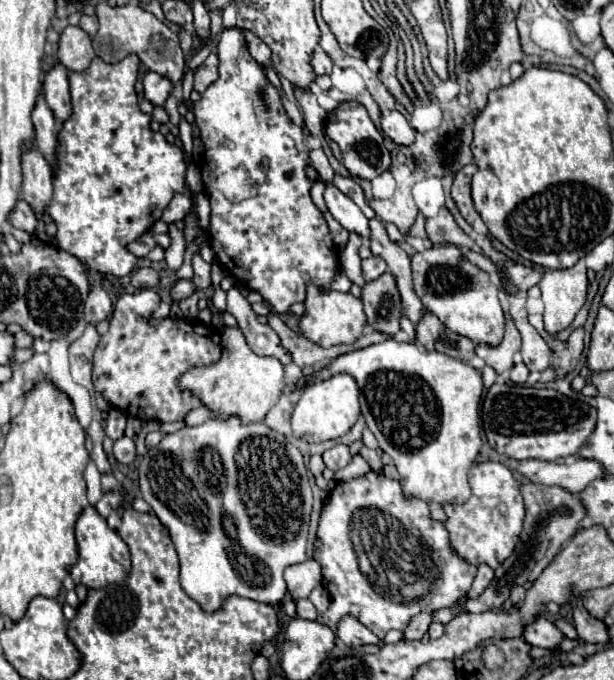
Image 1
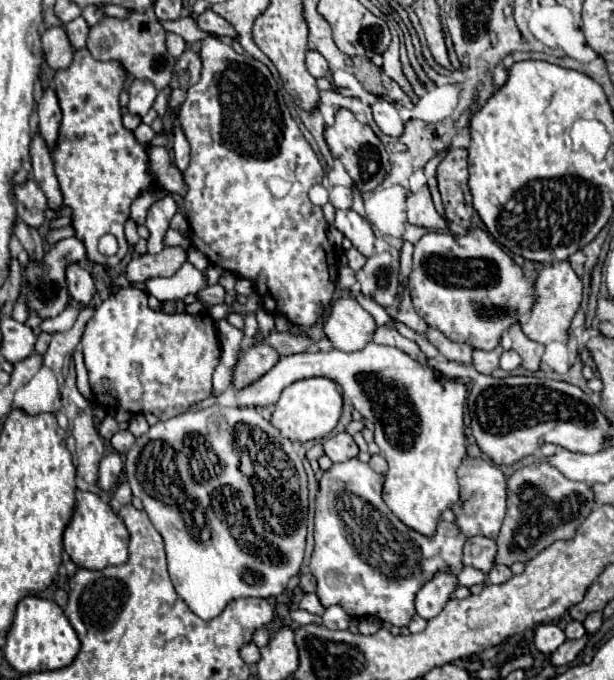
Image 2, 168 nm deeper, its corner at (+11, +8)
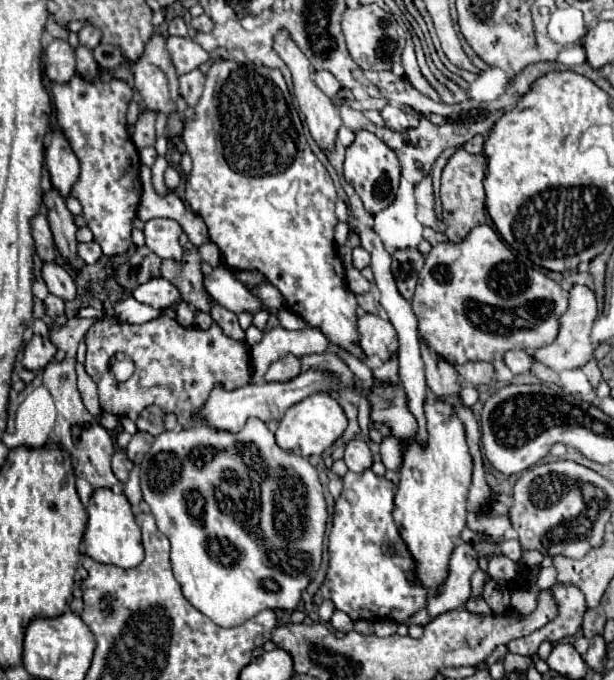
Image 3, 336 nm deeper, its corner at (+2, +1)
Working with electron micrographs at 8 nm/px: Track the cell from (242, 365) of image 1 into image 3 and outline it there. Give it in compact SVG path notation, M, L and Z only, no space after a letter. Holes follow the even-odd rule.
M285 355L285 359L279 359L277 363L269 365L269 371L265 373L265 381L277 381L285 383L289 379L295 379L301 373L301 361L295 355Z

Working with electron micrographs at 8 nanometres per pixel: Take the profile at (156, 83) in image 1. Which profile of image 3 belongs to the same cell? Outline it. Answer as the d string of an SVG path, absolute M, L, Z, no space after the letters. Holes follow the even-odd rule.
M145 111L139 115L139 119L135 123L133 143L137 149L155 145L155 113L153 111Z

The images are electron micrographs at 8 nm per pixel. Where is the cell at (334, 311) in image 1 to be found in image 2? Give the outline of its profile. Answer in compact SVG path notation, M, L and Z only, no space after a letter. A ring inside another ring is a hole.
M338 298L324 316L322 328L334 348L354 352L372 340L376 322L354 298Z

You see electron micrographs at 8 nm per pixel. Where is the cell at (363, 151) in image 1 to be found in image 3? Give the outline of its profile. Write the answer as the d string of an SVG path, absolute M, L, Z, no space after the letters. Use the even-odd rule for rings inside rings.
M357 131L353 145L347 149L345 155L345 179L347 183L353 185L353 189L357 191L365 209L371 215L383 211L395 199L395 193L399 189L399 175L401 175L401 167L397 155L373 133Z

